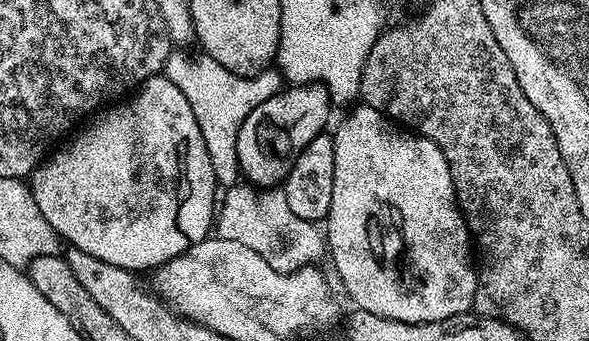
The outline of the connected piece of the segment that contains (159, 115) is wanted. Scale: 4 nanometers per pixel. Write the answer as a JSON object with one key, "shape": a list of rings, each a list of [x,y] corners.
{"shape":[[[160,73],[142,82],[130,98],[133,99],[129,103],[121,100],[108,108],[102,109],[92,119],[94,122],[82,134],[74,133],[64,143],[66,146],[62,150],[54,149],[51,157],[42,161],[41,165],[33,171],[31,189],[35,196],[35,204],[39,204],[39,212],[43,212],[43,220],[47,220],[47,224],[51,224],[51,228],[57,233],[58,239],[65,241],[66,238],[69,241],[68,245],[72,249],[87,252],[87,256],[95,256],[107,264],[115,264],[124,270],[132,270],[134,272],[146,270],[146,272],[152,272],[158,266],[162,266],[163,263],[169,262],[175,256],[181,255],[184,251],[189,250],[196,243],[204,241],[210,235],[215,220],[215,207],[217,204],[217,194],[215,198],[215,192],[217,192],[217,185],[214,168],[211,166],[206,144],[203,141],[203,134],[199,131],[199,124],[196,123],[195,114],[191,111],[191,104],[188,103],[187,96],[183,96],[183,92],[179,92],[179,88],[175,88],[175,84],[171,84],[171,80],[165,77],[164,73]]]}

